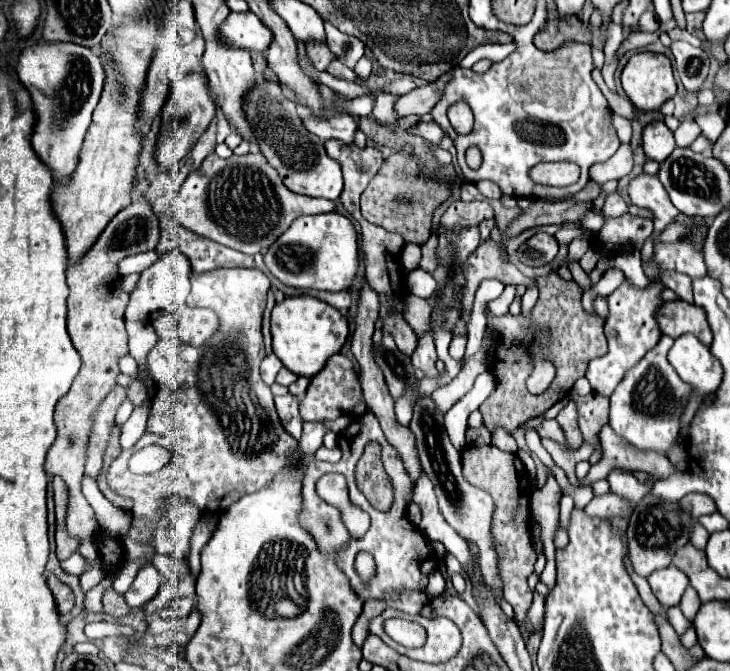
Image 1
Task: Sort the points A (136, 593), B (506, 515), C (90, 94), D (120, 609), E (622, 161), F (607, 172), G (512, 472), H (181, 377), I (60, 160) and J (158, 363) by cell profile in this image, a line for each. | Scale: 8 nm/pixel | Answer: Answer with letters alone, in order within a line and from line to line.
A
B G
C I
D
E F
H J

